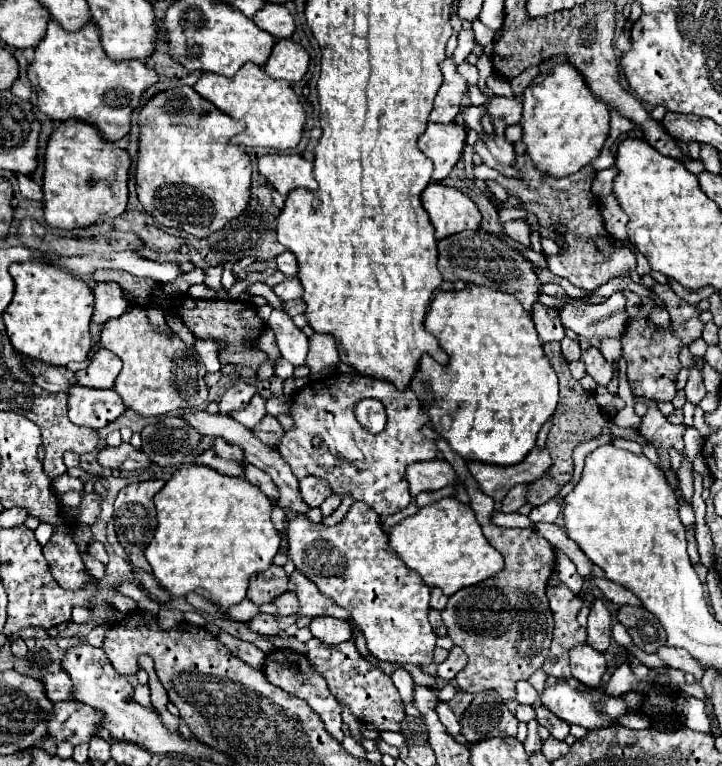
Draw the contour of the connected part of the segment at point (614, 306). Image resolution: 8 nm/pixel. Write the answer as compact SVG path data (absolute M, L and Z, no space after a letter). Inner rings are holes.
M613 294L607 302L591 306L583 300L573 300L559 310L561 322L565 328L571 328L575 334L587 340L601 338L619 338L625 332L625 296Z

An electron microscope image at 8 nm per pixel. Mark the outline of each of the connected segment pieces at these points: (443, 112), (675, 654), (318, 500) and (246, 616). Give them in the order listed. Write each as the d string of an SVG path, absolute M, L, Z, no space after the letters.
M447 56L441 62L443 72L443 84L435 96L435 108L431 112L431 122L439 124L451 124L455 122L455 116L459 114L461 98L467 94L467 82L457 72L457 64L451 56Z
M663 646L659 648L657 656L669 666L669 668L677 668L683 672L689 672L695 676L695 680L701 680L705 668L701 668L701 664L697 664L697 660L693 660L693 656L689 656L689 652L681 650L681 648L671 648L671 646Z
M315 476L301 478L299 488L301 488L301 500L305 500L305 504L309 504L309 508L319 508L323 504L323 500L331 496L329 484L325 484L325 480L315 478Z
M247 598L241 604L233 606L233 608L221 608L217 604L215 604L215 608L221 614L225 614L229 620L237 620L237 622L249 622L255 614L259 614L259 606L253 606L253 602L249 602Z

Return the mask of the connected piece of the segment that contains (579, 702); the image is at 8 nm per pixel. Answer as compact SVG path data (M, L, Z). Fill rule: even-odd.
M567 680L557 682L555 686L549 684L539 700L545 708L549 708L567 724L579 724L589 730L609 726L611 720L615 722L627 710L627 704L621 696L603 696L601 702L601 694L595 694L591 690L579 690L573 682Z

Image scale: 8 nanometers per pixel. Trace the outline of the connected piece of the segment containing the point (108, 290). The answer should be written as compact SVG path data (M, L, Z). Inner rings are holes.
M99 282L93 294L95 294L95 312L93 312L95 324L105 324L107 320L121 316L129 308L129 302L125 300L123 290L117 282Z

